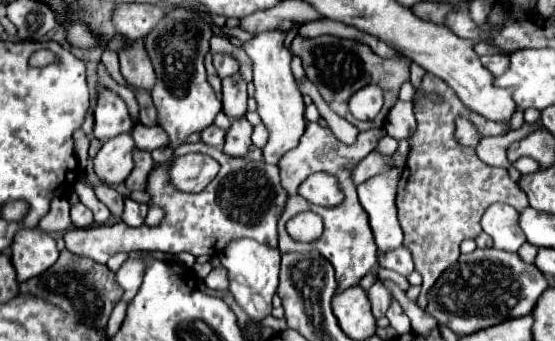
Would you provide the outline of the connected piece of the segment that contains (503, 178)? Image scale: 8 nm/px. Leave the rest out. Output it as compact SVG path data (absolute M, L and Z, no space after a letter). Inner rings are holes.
M425 73L419 89L423 97L415 101L415 119L417 129L409 137L409 157L397 185L397 211L399 225L403 229L407 247L415 261L415 271L423 277L423 295L431 289L437 277L459 259L459 245L463 239L475 239L481 233L481 217L487 205L491 203L509 203L517 211L525 209L527 195L525 191L511 181L509 173L499 167L485 165L475 149L461 145L455 139L455 119L469 119L479 133L483 135L504 135L510 131L505 123L487 121L461 103L461 99L447 87L447 83L431 73ZM429 93L439 95L441 101L431 101Z

